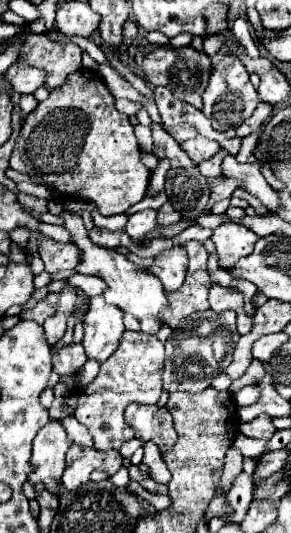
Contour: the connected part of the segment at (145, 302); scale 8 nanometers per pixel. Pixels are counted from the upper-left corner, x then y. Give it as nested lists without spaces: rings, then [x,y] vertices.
[[[49,201],[49,213],[53,215],[63,215],[65,217],[65,227],[67,231],[73,235],[73,243],[83,251],[83,259],[77,267],[79,273],[83,275],[97,275],[101,279],[107,281],[109,289],[103,293],[103,297],[107,299],[107,303],[111,305],[117,305],[123,313],[129,313],[133,317],[157,317],[157,321],[163,325],[165,321],[161,319],[161,311],[167,307],[167,297],[165,297],[165,291],[163,291],[163,285],[159,283],[159,279],[155,279],[155,275],[151,275],[149,271],[143,271],[139,269],[137,265],[133,265],[131,261],[127,261],[125,255],[121,255],[119,251],[115,249],[107,249],[107,247],[101,247],[101,245],[95,245],[91,239],[89,239],[89,233],[87,229],[83,227],[83,221],[79,215],[75,213],[67,213],[63,211],[63,205],[59,201]]]

